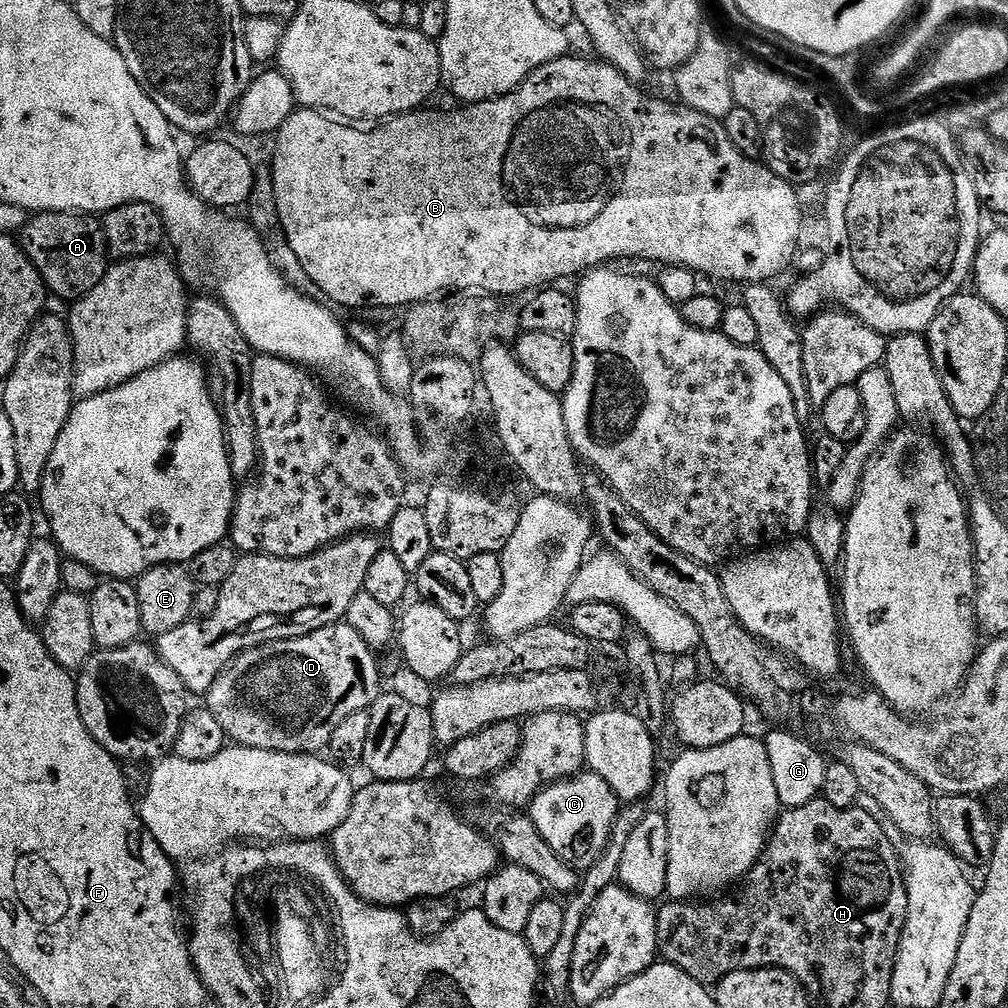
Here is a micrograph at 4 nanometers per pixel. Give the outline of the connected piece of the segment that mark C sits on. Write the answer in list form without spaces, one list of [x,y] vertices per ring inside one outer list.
[[[583,771],[569,780],[560,780],[552,784],[533,798],[530,815],[538,834],[546,838],[550,850],[558,854],[566,863],[577,870],[594,866],[600,855],[606,850],[614,818],[620,812],[621,801],[616,799],[614,790],[598,778],[598,774]]]

